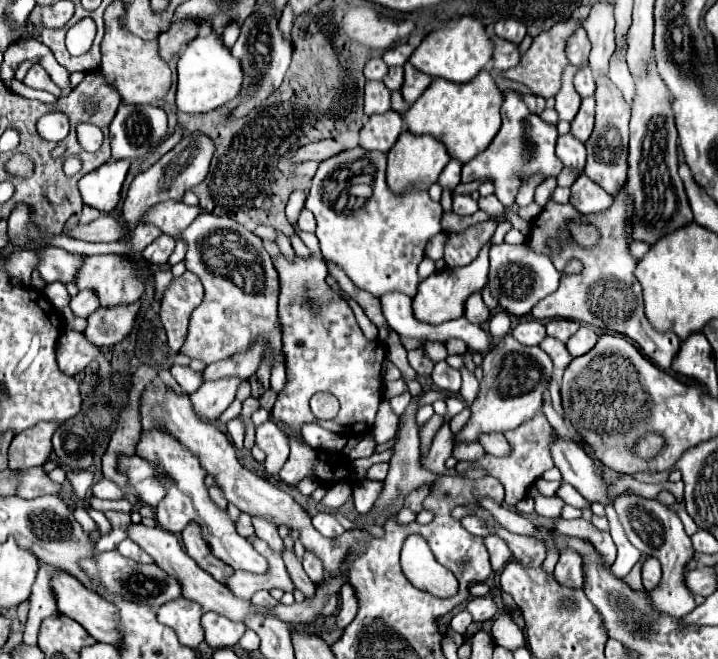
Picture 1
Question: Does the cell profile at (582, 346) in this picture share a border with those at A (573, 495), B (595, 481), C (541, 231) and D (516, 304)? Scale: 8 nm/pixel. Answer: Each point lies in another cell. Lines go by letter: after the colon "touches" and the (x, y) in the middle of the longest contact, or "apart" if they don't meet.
A: apart
B: apart
C: touches (589, 325)
D: apart

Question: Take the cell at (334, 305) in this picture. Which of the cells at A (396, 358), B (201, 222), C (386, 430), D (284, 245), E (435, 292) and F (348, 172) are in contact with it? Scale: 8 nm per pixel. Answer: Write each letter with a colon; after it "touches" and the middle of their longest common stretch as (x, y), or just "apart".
A: touches (386, 350)
B: touches (277, 305)
C: touches (376, 411)
D: touches (287, 258)
E: apart
F: touches (320, 248)

